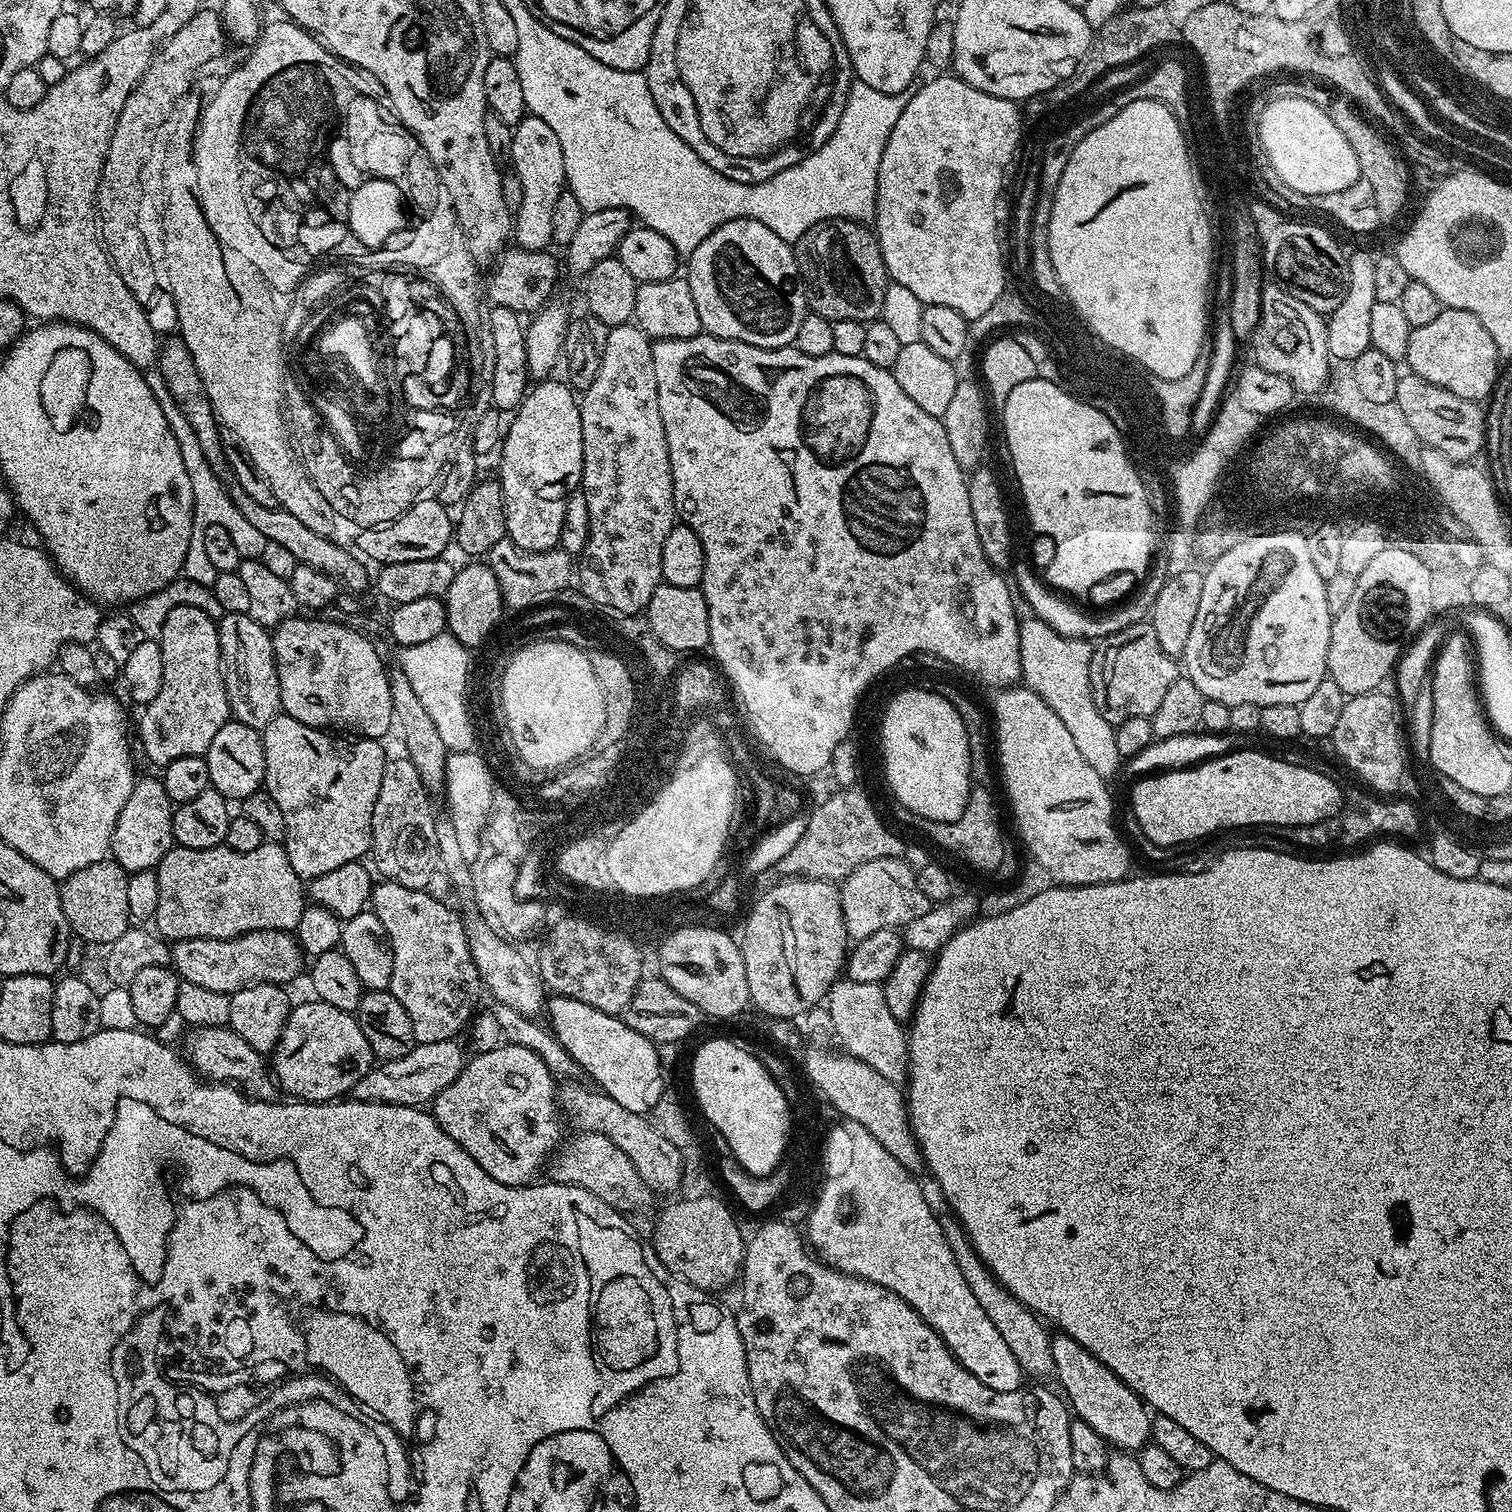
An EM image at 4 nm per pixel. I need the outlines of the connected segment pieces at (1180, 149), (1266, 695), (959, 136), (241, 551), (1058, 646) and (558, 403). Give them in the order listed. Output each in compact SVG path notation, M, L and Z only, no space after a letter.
M1150 100L1130 102L1125 108L1120 108L1118 114L1110 118L1110 122L1102 122L1098 130L1090 130L1090 134L1086 134L1086 138L1082 138L1082 142L1074 146L1060 175L1060 197L1051 198L1052 256L1060 273L1062 286L1066 286L1070 294L1070 300L1084 312L1086 322L1093 328L1094 334L1118 345L1118 350L1132 352L1132 357L1138 358L1142 367L1167 380L1182 378L1182 374L1186 374L1186 370L1194 366L1194 358L1198 358L1198 350L1210 328L1210 289L1214 284L1212 224L1208 221L1208 212L1200 201L1199 190L1196 189L1198 176L1195 171L1192 173L1194 160L1192 156L1188 157L1190 144L1188 140L1188 144L1184 141L1184 131L1166 105Z
M1271 530L1264 534L1258 534L1238 546L1231 547L1226 554L1213 559L1204 572L1202 582L1202 599L1198 601L1198 614L1194 618L1194 627L1190 629L1190 639L1186 642L1186 650L1182 657L1183 671L1202 690L1205 700L1222 702L1226 705L1241 704L1250 702L1251 704L1295 704L1300 705L1310 698L1310 694L1318 687L1318 682L1322 682L1328 676L1328 651L1330 650L1330 630L1334 613L1330 606L1326 606L1326 586L1324 580L1318 575L1318 570L1314 567L1310 559L1310 553L1306 546L1306 535L1301 532L1277 532Z
M936 74L929 84L922 84L908 96L906 106L902 110L902 118L894 122L894 130L890 130L890 142L886 142L886 150L882 150L882 166L878 166L874 231L876 239L880 241L882 258L891 283L906 286L906 290L910 290L910 294L914 294L914 298L918 298L923 305L950 306L950 310L958 310L958 314L962 314L971 322L976 318L981 318L982 314L998 301L999 296L1006 289L1006 283L1004 283L1006 256L1001 249L996 247L996 237L1000 234L996 226L996 207L1000 204L1000 191L1004 188L1004 171L1007 170L1008 163L1011 162L1012 155L1015 154L1016 147L1020 144L1022 112L1017 101L994 98L982 90L974 90L974 86L970 86L955 74Z
M148 370L144 372L144 377L154 398L158 398L158 406L162 406L162 414L166 414L166 422L178 442L178 450L182 450L182 462L186 462L186 474L190 474L190 490L194 490L193 525L217 524L223 526L230 533L234 546L238 546L238 554L241 558L259 560L262 549L265 548L268 541L267 538L259 530L254 530L254 526L250 526L250 522L246 522L246 518L242 518L238 506L234 506L234 502L228 497L227 487L217 478L214 470L206 462L206 454L202 454L198 434L194 434L190 422L186 422L186 414L182 414L182 410L178 410L174 398L165 389L163 374L159 370Z
M1028 618L1020 625L1020 674L1023 683L1037 692L1058 718L1062 718L1082 758L1086 758L1086 763L1098 770L1098 774L1108 782L1119 768L1121 771L1122 758L1114 742L1115 727L1106 722L1106 718L1098 714L1098 706L1094 706L1090 682L1093 651L1093 641L1063 637L1044 621Z
M541 379L529 391L504 434L498 479L506 506L507 537L524 551L550 551L559 545L568 500L584 478L580 402L563 379L556 379Z

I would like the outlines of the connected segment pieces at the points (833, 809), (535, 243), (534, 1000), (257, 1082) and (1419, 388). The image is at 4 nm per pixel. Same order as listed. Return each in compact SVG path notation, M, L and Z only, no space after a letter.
M856 786L840 788L833 791L826 802L816 804L813 812L807 813L808 825L802 830L802 838L798 838L798 843L782 857L782 862L770 866L768 872L758 877L759 883L771 885L776 877L840 882L866 862L887 856L903 857L903 842L884 825L871 798L858 789Z
M525 115L512 130L510 163L511 171L516 172L523 187L522 208L514 214L515 243L531 252L543 252L553 243L554 206L558 203L558 194L566 191L562 142L558 142L558 134L554 134L542 118Z
M471 909L464 914L465 928L481 983L500 1003L520 1015L528 1018L534 1018L539 1013L541 1015L546 1008L546 986L537 969L517 949L517 945L508 941L477 909Z
M193 1028L183 1037L182 1055L201 1077L212 1082L231 1082L254 1100L276 1100L278 1085L261 1053L255 1052L231 1028Z
M1404 374L1396 387L1395 402L1423 447L1441 451L1461 462L1471 461L1476 458L1472 456L1479 454L1484 444L1486 412L1477 401L1458 398L1458 394L1450 394L1450 390L1442 390L1442 386L1434 386L1434 382L1426 382L1421 376Z

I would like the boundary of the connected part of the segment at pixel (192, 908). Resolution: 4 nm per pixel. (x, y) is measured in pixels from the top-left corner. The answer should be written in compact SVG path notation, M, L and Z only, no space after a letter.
M266 842L258 846L258 850L249 850L247 854L235 852L227 846L174 846L154 871L158 878L158 910L154 928L169 942L190 938L233 940L236 936L258 930L292 932L298 926L306 907L305 881L301 880L298 874L294 874L294 866L290 866L290 858L280 842Z

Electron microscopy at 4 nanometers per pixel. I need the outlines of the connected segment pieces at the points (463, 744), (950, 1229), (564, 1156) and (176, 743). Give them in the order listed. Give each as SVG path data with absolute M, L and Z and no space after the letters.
M445 630L442 634L438 634L438 638L429 638L428 641L422 642L418 646L400 648L398 654L400 654L399 671L404 672L406 678L410 678L410 686L414 686L414 694L418 694L418 698L422 701L422 706L426 706L431 720L434 721L434 727L438 730L440 737L442 737L442 742L446 742L448 751L470 752L470 745L472 745L474 732L477 728L469 725L468 718L465 715L463 688L464 672L474 670L473 653L462 642L458 642L458 638L454 638L451 632Z
M955 1218L941 1219L940 1225L946 1234L946 1242L950 1242L950 1250L954 1250L954 1258L958 1262L958 1270L962 1270L962 1278L970 1286L974 1293L974 1298L978 1298L982 1310L986 1310L990 1322L994 1322L994 1327L998 1329L998 1334L1002 1334L1002 1339L1006 1341L1006 1346L1010 1346L1010 1351L1014 1353L1014 1358L1018 1358L1018 1366L1022 1366L1025 1377L1032 1376L1036 1382L1044 1382L1047 1378L1055 1377L1056 1367L1054 1366L1054 1350L1052 1349L1052 1336L1046 1327L1045 1321L1031 1312L1014 1294L1010 1294L996 1281L991 1270L981 1262L980 1256L972 1248L972 1243L968 1241L960 1226L960 1221Z
M586 1132L576 1134L572 1141L565 1143L551 1157L550 1172L552 1168L551 1179L558 1184L569 1184L578 1186L582 1190L590 1190L594 1198L602 1198L611 1208L625 1214L640 1212L643 1208L648 1208L654 1199L654 1193L648 1188L646 1182L634 1168L634 1162L610 1142L610 1138L602 1138L602 1134Z
M178 604L170 614L166 614L166 622L162 622L162 630L159 637L160 649L162 650L162 690L158 690L158 698L154 702L143 705L140 716L140 748L144 751L144 756L152 764L163 766L174 762L174 758L190 758L191 756L204 756L207 753L210 742L214 742L214 734L222 730L222 726L230 719L228 710L228 695L224 685L224 675L220 669L220 643L218 642L218 624L217 621L211 620L206 613L198 606L182 606Z

